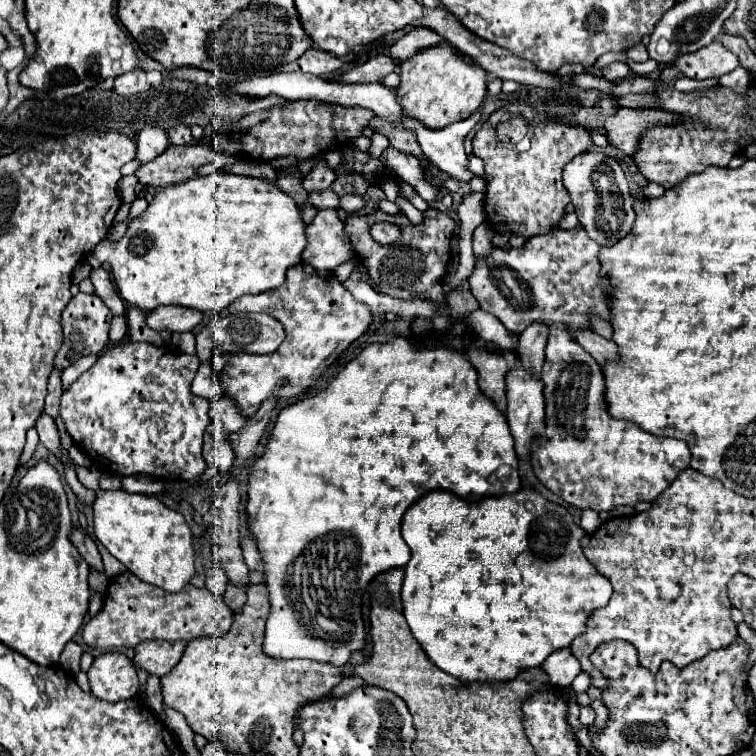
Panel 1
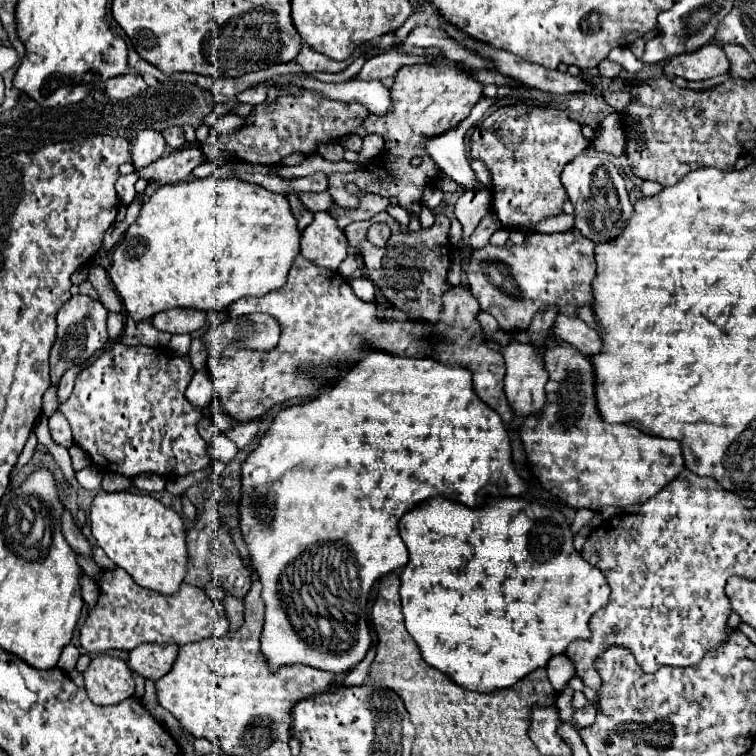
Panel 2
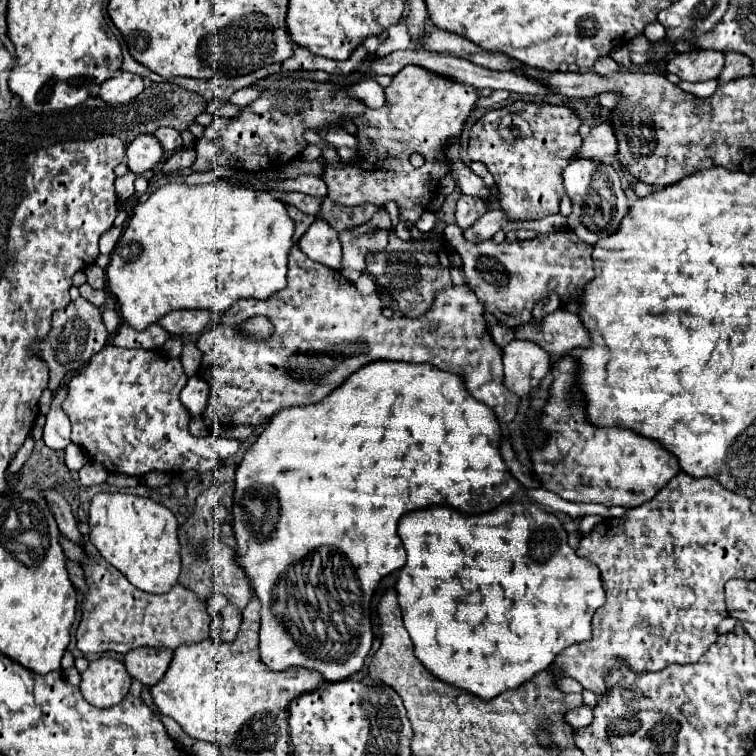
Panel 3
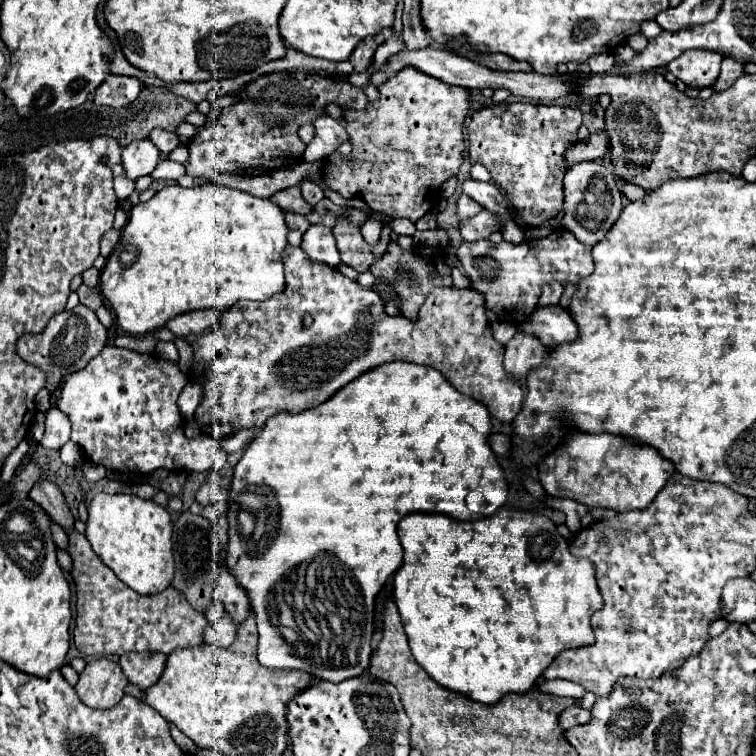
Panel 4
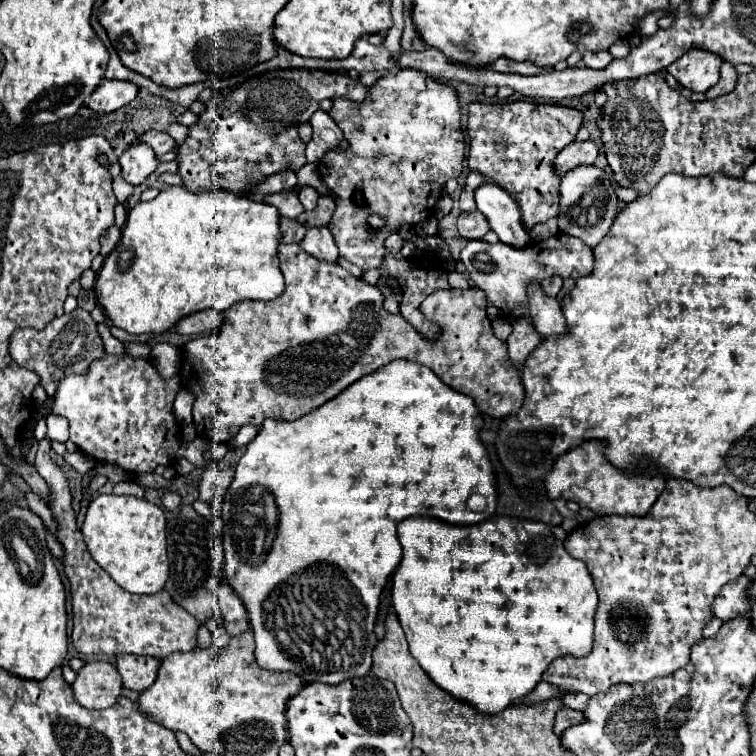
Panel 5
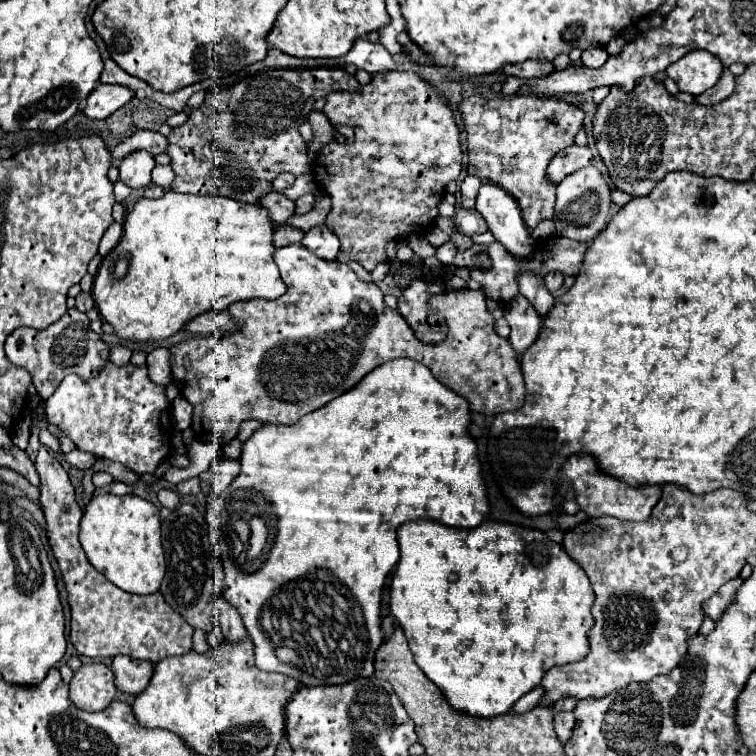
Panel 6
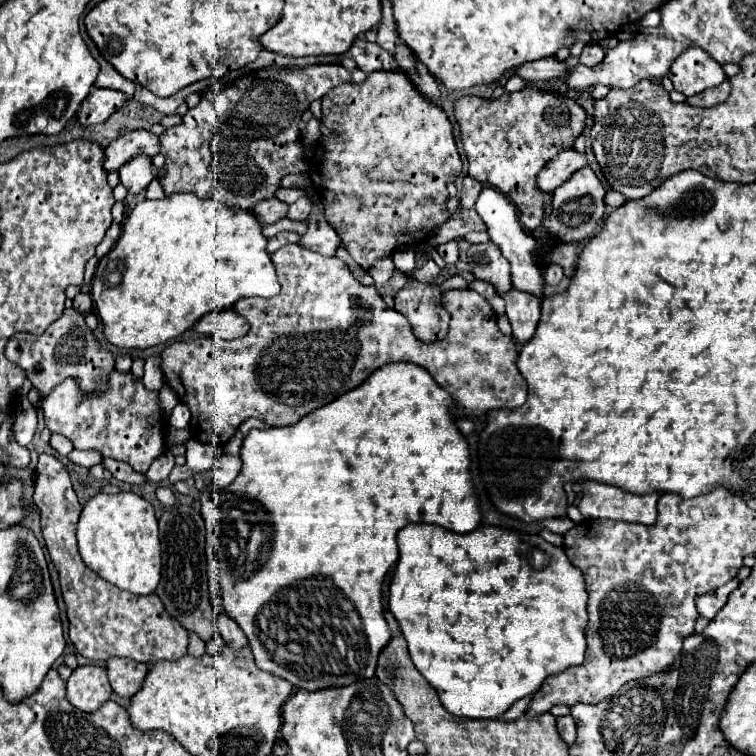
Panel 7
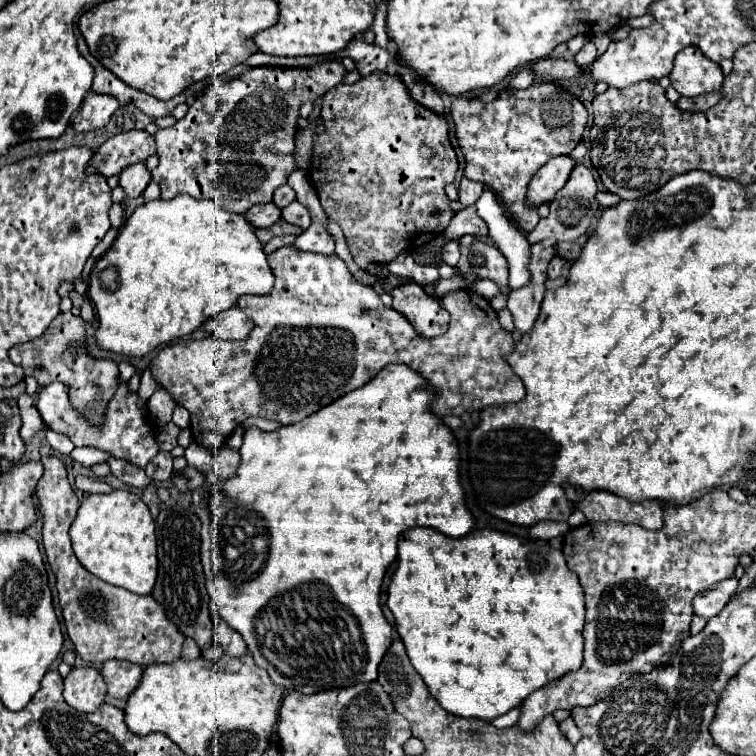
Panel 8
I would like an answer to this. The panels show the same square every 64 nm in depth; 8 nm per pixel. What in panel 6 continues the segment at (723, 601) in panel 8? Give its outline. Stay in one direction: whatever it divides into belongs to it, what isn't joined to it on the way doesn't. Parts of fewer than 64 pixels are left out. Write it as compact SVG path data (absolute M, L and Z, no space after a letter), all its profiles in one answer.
M734 578L730 582L726 582L716 594L712 594L708 600L704 600L704 614L712 620L718 620L722 616L722 612L726 610L726 606L732 602L732 598L736 596L736 590L740 588L742 578Z

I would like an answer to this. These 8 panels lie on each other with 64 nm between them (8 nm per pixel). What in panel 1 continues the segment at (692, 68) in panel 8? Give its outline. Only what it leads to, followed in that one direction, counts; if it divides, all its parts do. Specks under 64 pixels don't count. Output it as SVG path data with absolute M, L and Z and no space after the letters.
M712 42L692 54L678 56L678 60L674 60L672 64L672 68L678 74L694 80L720 78L732 72L736 66L738 66L738 58L732 52L728 52L720 42Z

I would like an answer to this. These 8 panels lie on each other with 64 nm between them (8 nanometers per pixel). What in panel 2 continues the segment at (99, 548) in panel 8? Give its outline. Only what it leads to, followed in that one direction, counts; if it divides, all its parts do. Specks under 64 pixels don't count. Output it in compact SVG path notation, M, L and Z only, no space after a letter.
M100 492L90 508L92 536L106 556L124 568L138 586L174 594L186 574L186 534L182 518L152 496L130 492Z

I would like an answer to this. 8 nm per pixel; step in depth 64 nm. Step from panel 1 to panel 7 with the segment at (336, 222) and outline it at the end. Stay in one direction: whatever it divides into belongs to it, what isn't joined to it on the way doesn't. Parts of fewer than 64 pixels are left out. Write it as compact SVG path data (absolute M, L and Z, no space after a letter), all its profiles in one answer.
M322 208L312 210L308 216L308 232L300 238L300 246L312 252L320 252L324 256L334 256L338 244L340 244L340 238L336 230L326 222Z

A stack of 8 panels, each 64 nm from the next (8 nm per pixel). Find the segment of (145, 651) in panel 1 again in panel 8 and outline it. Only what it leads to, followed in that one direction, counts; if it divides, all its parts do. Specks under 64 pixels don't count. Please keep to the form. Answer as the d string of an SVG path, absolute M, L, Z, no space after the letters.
M120 660L104 662L100 674L104 676L108 696L126 700L136 690L136 686L140 684L142 670L144 668L130 664L130 662L120 662Z

